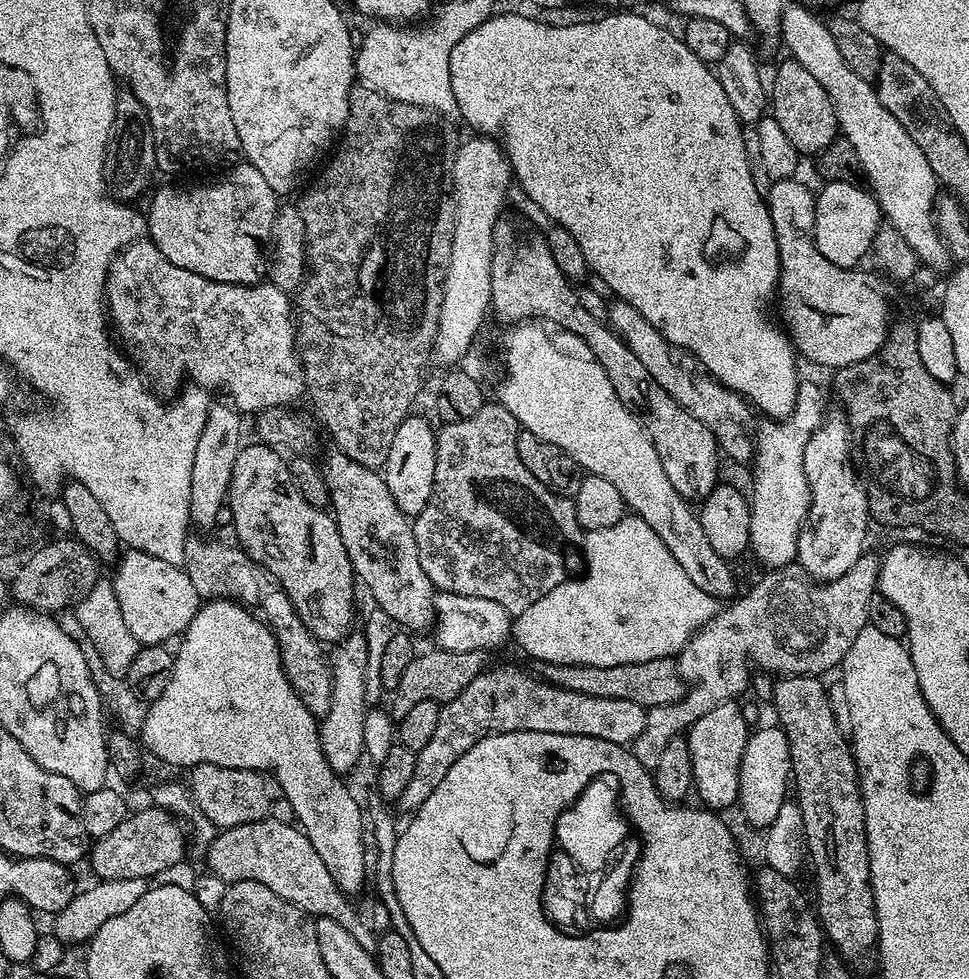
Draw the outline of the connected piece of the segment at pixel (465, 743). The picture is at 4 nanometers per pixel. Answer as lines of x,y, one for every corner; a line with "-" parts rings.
488,666
458,694
458,698
447,701
438,714
438,726
430,742
416,754
414,776
400,795
399,807
420,808
438,787
438,782
446,778
450,766
454,766
454,762
484,736
497,736
503,732
553,732
602,738
606,742
628,746
642,734
648,713
638,702
566,690
536,676
520,668

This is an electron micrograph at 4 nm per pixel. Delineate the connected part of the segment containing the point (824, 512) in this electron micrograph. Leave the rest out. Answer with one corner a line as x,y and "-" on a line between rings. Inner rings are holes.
837,414
837,416
832,416
829,418
821,419
820,424
816,427
814,434
812,435
812,441
808,443
808,459
804,461
804,469
807,470
808,478
808,489
812,491
812,501
808,507
808,519
804,525
804,529
800,532
800,537
798,538
798,546
796,547
796,560
798,561
801,568
803,568
804,573
811,576
813,580
817,582
827,582
833,580
834,578
842,578
842,574
846,574
851,568
855,566
858,562
860,556
865,555
866,548
864,548
864,539
868,536
868,520
870,524
870,513
868,511
868,494
865,485
862,483
860,485
860,480
856,477
856,472
852,469
852,464
848,459
852,456
852,448
854,452
854,444
848,441
848,436
850,437
850,429
846,423
845,417
843,415

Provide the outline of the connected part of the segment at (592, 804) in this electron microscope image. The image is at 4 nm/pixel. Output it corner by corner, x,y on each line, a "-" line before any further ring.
597,778
584,787
578,799
565,808
556,823
555,841
557,845
586,874
601,873
607,869
617,850
624,844
628,824
619,805
619,791
606,778

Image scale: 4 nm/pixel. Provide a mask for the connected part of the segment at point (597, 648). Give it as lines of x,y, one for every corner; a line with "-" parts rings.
626,514
621,520
614,522
614,526
609,526
607,530
584,532
583,550
584,576
578,577
577,580
567,578
560,585
555,586
554,590
550,590
545,597
539,598
533,605
530,605
524,613
515,617
514,640
520,643
520,648
526,655
533,656
534,659
540,660
539,662
544,664
581,664
582,666
622,666
623,664
672,658
679,653
685,642
696,633
698,628
717,615
717,597
711,596
706,590
702,590
698,586
694,586
694,582
690,582
686,570
682,570
682,566
678,566
678,562
674,559
674,554
670,554
670,550
666,550
666,542
662,542
662,538
658,534
654,534
654,530
650,530
650,526
646,526
646,522
641,516

